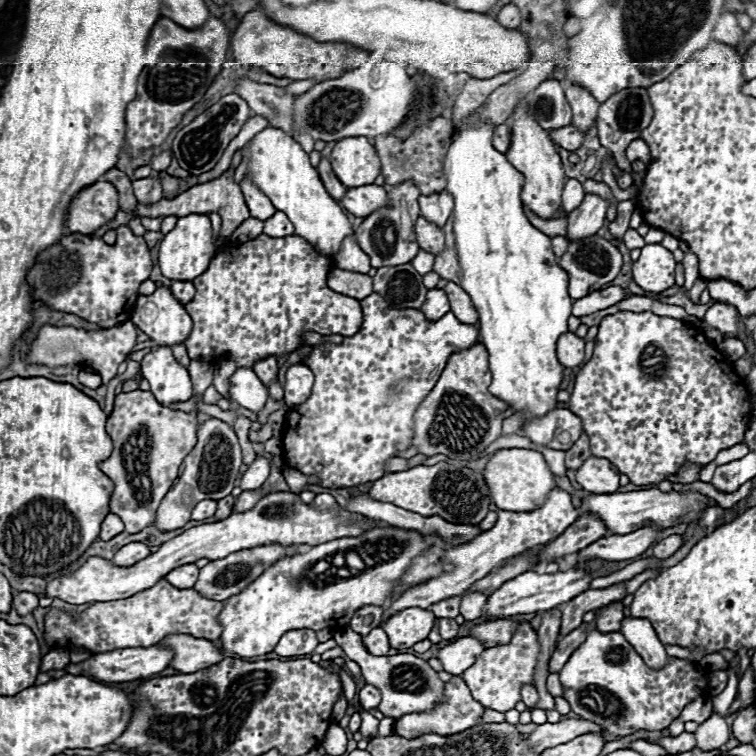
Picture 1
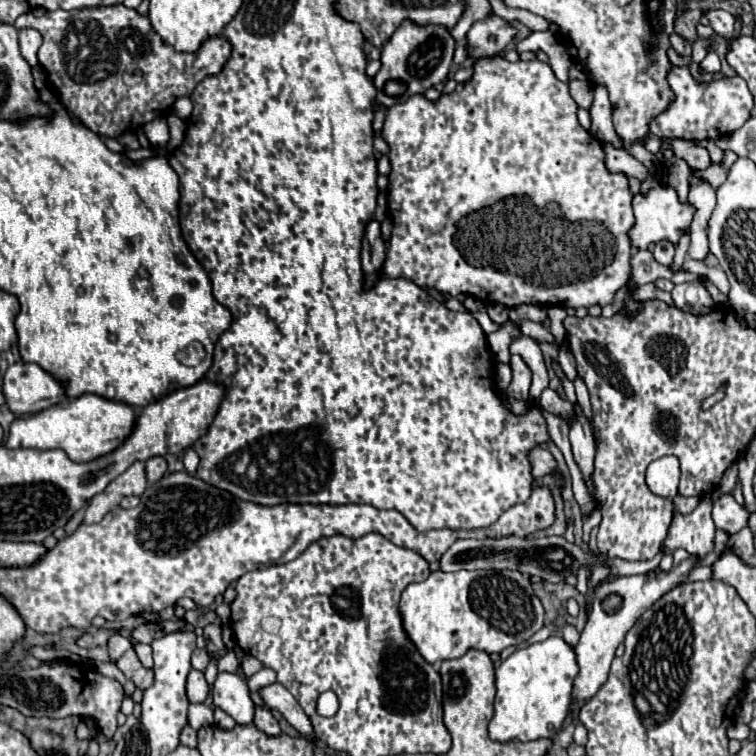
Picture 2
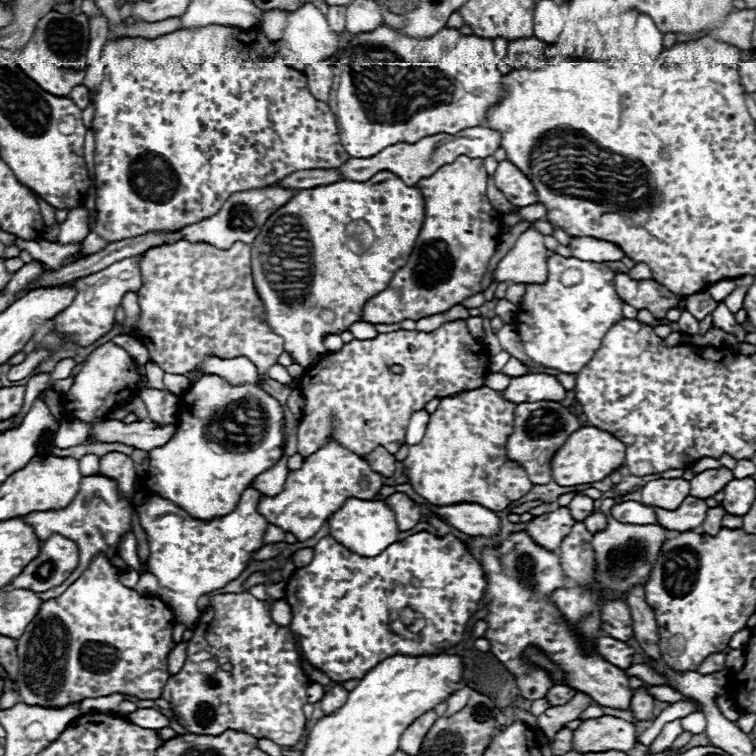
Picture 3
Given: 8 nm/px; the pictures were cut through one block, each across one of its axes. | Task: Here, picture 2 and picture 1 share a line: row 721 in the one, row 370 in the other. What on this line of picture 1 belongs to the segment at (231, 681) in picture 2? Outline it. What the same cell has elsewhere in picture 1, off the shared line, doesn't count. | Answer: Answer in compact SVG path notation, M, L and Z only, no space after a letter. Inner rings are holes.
M238 368L228 378L228 386L230 386L228 390L230 400L252 412L262 410L268 400L268 388L260 382L260 378L254 374L252 368Z

